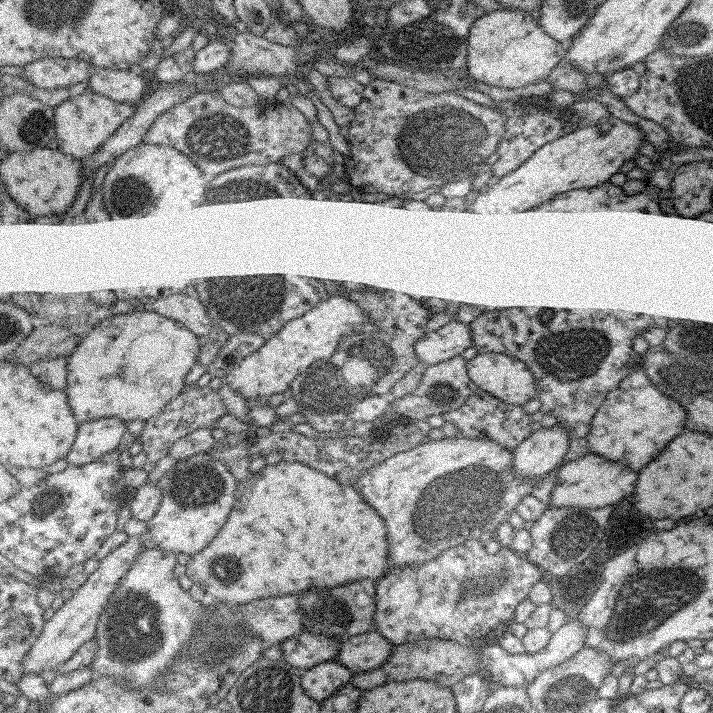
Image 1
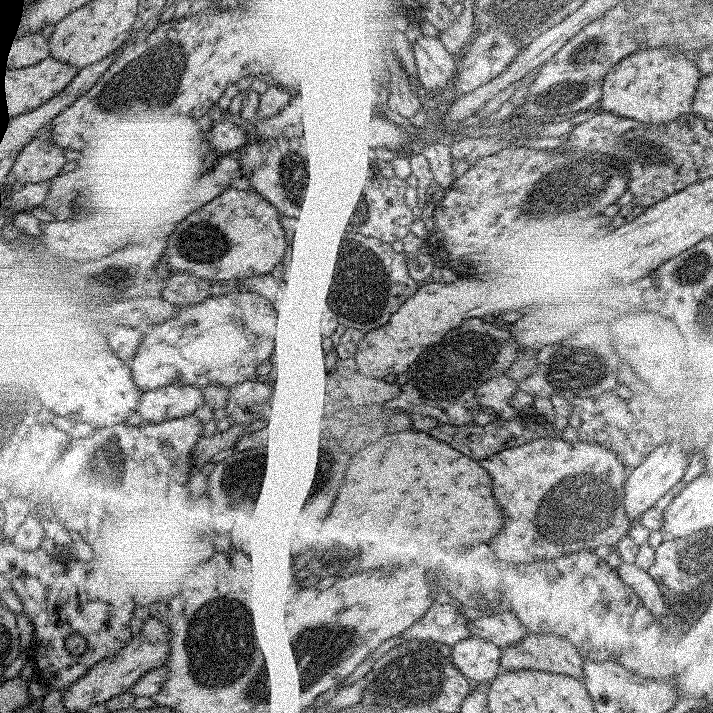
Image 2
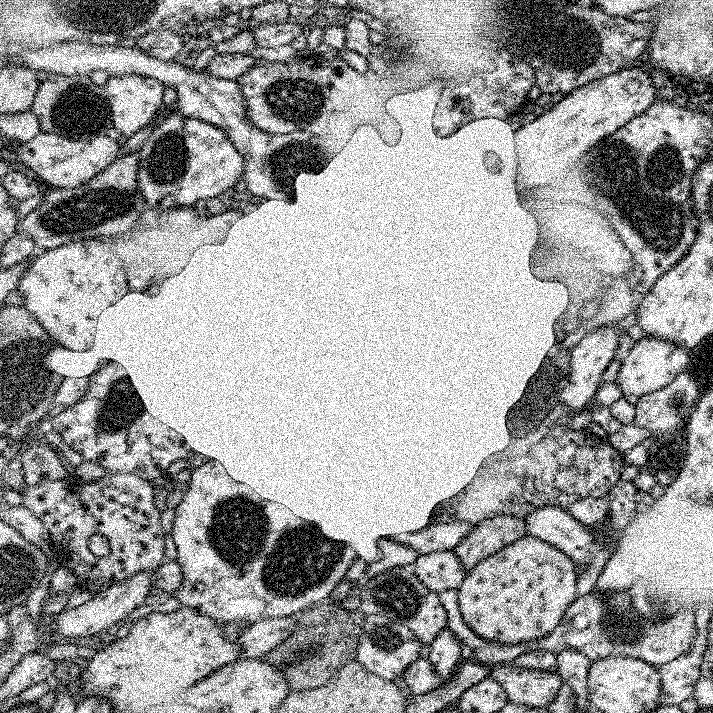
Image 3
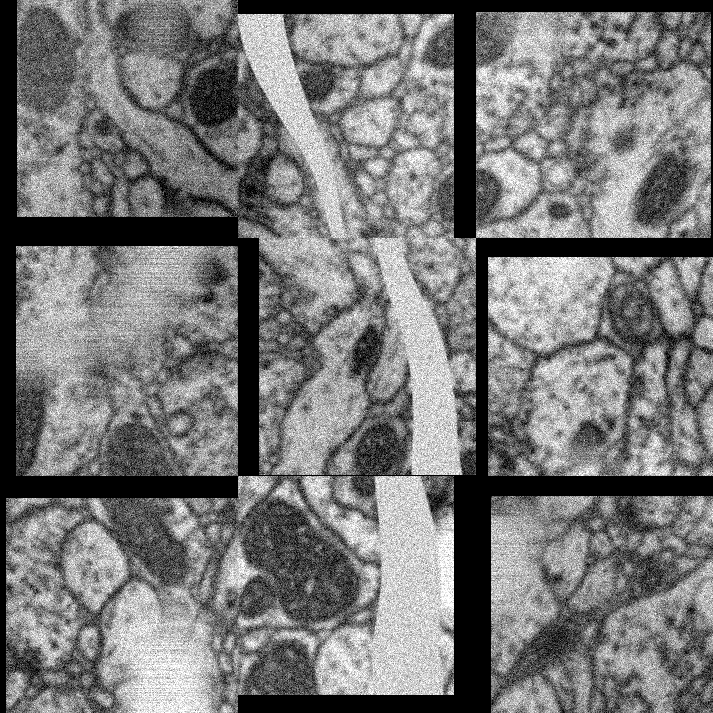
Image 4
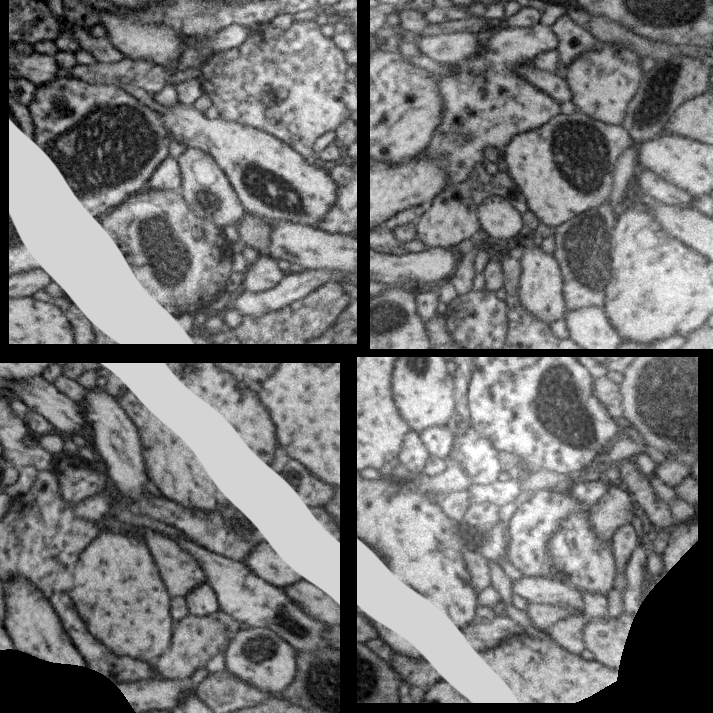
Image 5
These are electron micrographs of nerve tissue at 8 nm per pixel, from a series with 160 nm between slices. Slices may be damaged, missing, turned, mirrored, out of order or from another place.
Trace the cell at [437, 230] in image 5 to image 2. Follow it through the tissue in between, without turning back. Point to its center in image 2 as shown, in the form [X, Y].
[326, 321]

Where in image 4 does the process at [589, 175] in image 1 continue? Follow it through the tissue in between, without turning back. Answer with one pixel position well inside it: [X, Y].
[329, 407]

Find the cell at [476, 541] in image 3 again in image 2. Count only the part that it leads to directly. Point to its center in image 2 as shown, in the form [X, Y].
[559, 655]

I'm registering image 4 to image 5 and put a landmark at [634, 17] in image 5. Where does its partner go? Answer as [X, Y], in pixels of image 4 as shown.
[63, 65]

